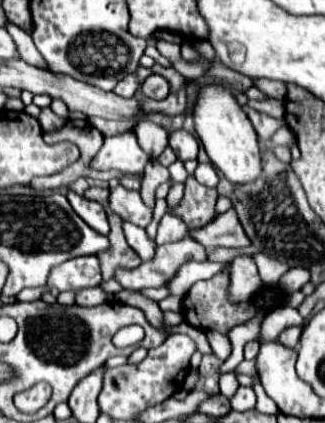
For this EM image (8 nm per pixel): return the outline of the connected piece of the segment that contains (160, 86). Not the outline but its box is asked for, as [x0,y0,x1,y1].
[142,75,170,99]

